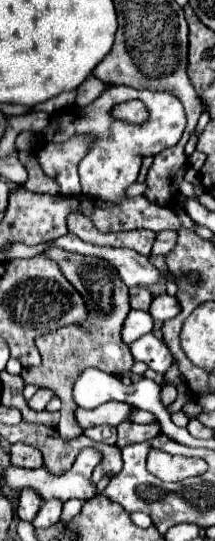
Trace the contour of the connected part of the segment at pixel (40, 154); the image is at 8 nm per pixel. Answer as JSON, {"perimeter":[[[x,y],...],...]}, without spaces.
{"perimeter":[[[77,135],[64,143],[47,142],[37,148],[37,158],[43,172],[59,182],[63,196],[81,194],[77,164],[83,154],[87,154],[91,142],[91,137]]]}

